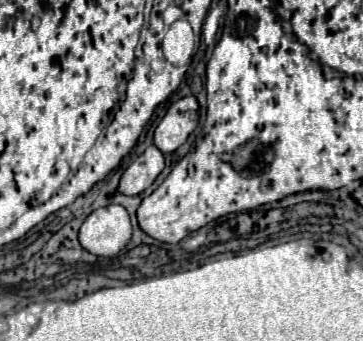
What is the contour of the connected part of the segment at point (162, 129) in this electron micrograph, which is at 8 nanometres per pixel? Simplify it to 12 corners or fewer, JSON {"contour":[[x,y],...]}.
{"contour":[[197,99],[175,101],[155,129],[155,145],[173,153],[199,123]]}

